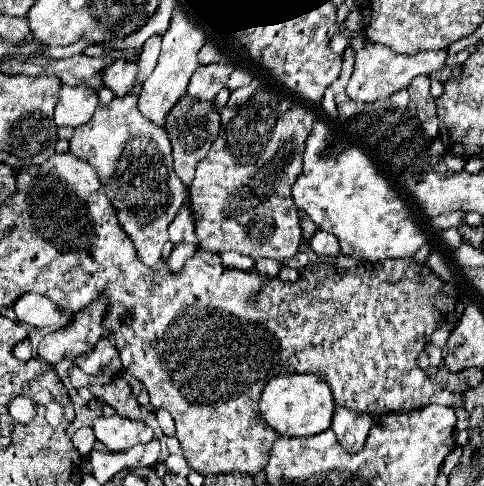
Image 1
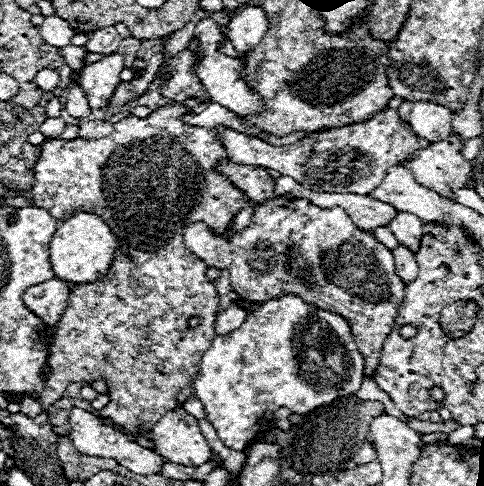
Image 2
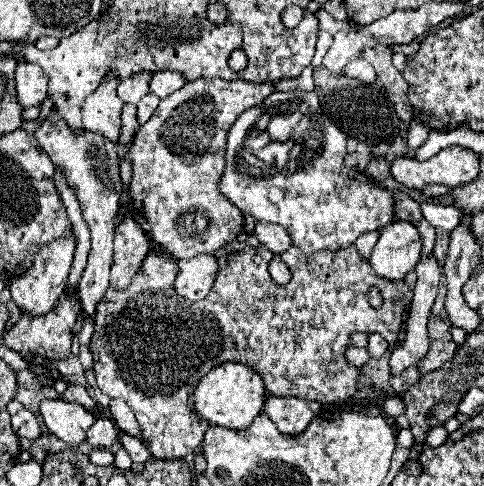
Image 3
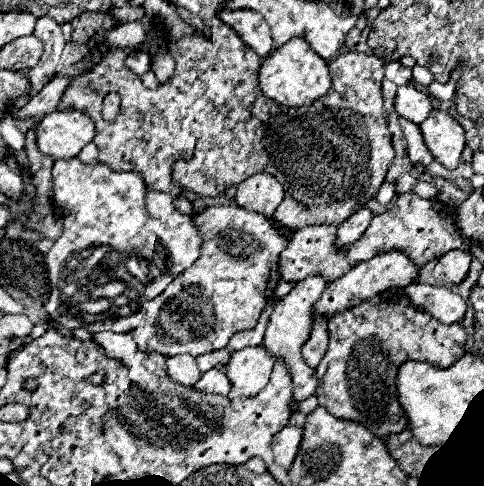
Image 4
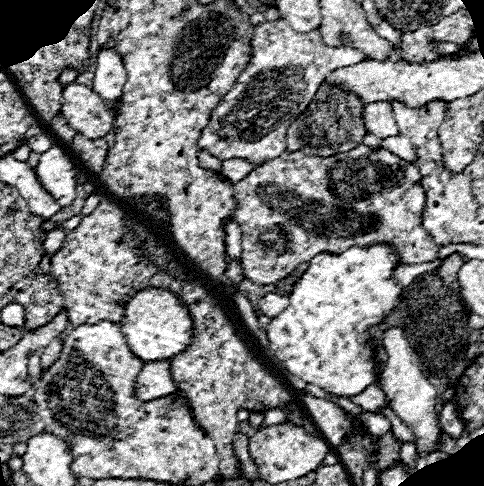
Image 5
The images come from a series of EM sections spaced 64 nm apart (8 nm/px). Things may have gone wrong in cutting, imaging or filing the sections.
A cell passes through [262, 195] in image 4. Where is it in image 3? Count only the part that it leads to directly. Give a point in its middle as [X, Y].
[195, 280]

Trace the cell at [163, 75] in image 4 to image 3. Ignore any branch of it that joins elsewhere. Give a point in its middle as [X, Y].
[358, 357]

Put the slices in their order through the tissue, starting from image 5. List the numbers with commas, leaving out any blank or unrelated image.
5, 1, 2, 3, 4

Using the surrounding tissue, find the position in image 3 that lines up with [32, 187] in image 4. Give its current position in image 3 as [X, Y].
[395, 184]

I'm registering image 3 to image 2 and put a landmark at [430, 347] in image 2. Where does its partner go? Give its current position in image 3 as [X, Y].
[248, 34]

